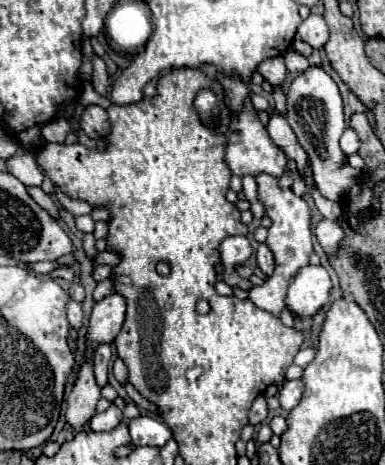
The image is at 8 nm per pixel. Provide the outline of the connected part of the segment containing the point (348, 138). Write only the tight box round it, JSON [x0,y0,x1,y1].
[340,128,360,156]

